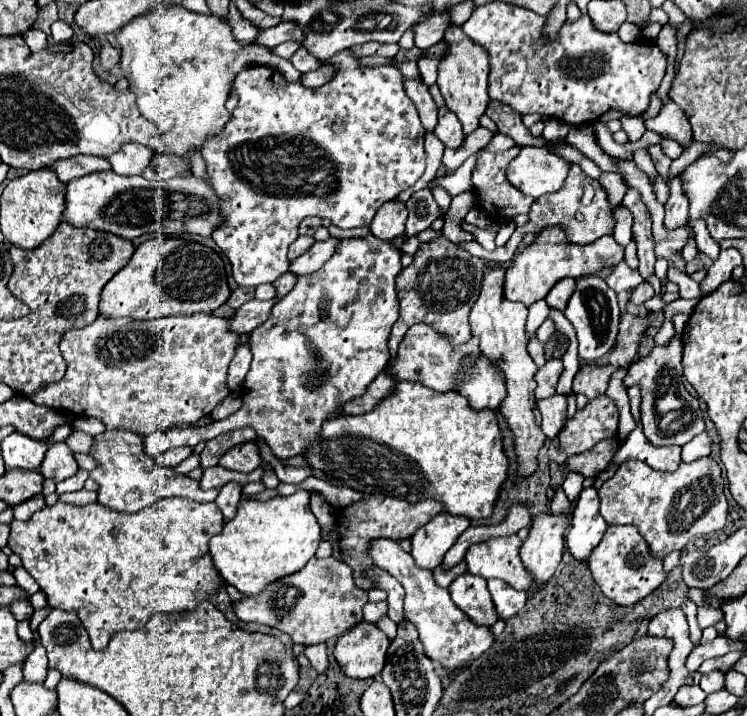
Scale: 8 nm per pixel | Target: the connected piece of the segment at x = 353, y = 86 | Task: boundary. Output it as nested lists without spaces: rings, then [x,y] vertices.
[[[343,50],[343,52],[335,54],[333,58],[327,58],[325,64],[329,64],[335,70],[335,78],[331,78],[327,84],[323,84],[317,90],[305,88],[301,84],[291,84],[281,76],[281,72],[265,68],[265,66],[253,66],[253,68],[243,70],[235,78],[235,84],[233,84],[233,92],[237,92],[237,96],[239,96],[239,104],[235,108],[233,120],[225,126],[225,130],[217,138],[211,138],[209,144],[205,144],[201,150],[201,154],[207,162],[207,174],[211,178],[209,184],[213,186],[213,190],[219,196],[221,216],[225,218],[225,222],[213,232],[213,240],[223,250],[223,254],[229,258],[231,274],[239,286],[259,286],[263,282],[275,282],[281,274],[285,274],[289,270],[287,248],[299,236],[297,230],[299,230],[299,224],[303,218],[307,218],[307,216],[327,218],[327,220],[331,220],[333,226],[339,226],[339,228],[369,226],[381,204],[395,200],[403,190],[413,186],[425,172],[425,148],[423,148],[425,128],[419,120],[417,108],[413,106],[413,102],[409,100],[409,96],[403,90],[401,72],[395,66],[361,66],[359,58],[353,56],[351,50]]]

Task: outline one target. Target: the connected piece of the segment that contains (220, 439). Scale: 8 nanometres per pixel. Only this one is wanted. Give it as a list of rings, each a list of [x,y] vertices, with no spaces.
[[[237,428],[237,430],[231,430],[231,432],[225,432],[213,440],[209,440],[205,444],[205,450],[201,452],[201,468],[207,470],[211,466],[217,466],[221,454],[225,454],[225,450],[237,446],[237,444],[243,444],[243,442],[253,442],[257,438],[255,430],[251,428]]]

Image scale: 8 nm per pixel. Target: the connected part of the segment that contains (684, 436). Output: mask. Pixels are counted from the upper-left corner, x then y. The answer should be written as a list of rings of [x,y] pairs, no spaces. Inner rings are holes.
[[[675,334],[667,346],[655,346],[651,356],[637,360],[623,378],[625,388],[631,387],[631,382],[639,384],[643,404],[651,404],[651,420],[645,420],[643,432],[653,446],[685,446],[705,430],[705,420],[699,400],[693,398],[683,384],[681,354],[683,354],[681,336]],[[677,410],[679,410],[679,420],[675,420]]]

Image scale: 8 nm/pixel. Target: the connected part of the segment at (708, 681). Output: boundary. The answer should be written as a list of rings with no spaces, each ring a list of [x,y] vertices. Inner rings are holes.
[[[719,674],[719,676],[703,676],[701,678],[701,688],[703,692],[717,692],[717,690],[723,690],[725,688],[725,674]]]

